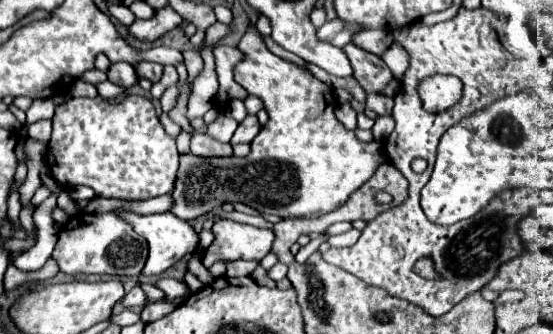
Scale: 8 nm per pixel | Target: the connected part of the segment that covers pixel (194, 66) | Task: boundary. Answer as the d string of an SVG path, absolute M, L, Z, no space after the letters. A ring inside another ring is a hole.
M184 52L184 62L188 72L188 81L192 86L192 81L198 76L198 73L202 71L204 67L204 61L200 55L200 52Z

